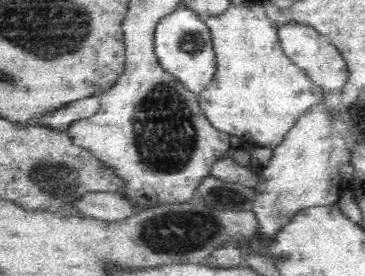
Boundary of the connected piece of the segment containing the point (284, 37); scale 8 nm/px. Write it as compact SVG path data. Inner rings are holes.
M293 19L283 24L278 23L276 35L278 35L278 41L280 41L280 46L286 56L303 68L304 72L307 72L307 75L312 78L314 84L321 87L326 93L341 93L348 81L348 67L330 40L322 38L315 28L298 24Z

